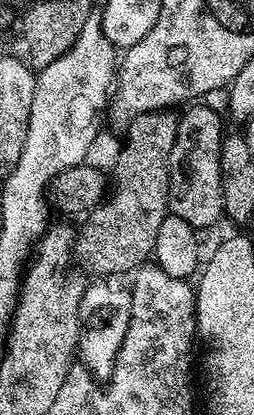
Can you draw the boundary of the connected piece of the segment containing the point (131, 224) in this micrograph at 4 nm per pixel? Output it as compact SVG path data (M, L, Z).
M163 109L138 115L125 126L125 144L111 169L110 194L88 213L76 233L72 255L82 273L93 278L129 274L153 254L158 229L169 213L168 160L176 141L177 120L174 111Z

